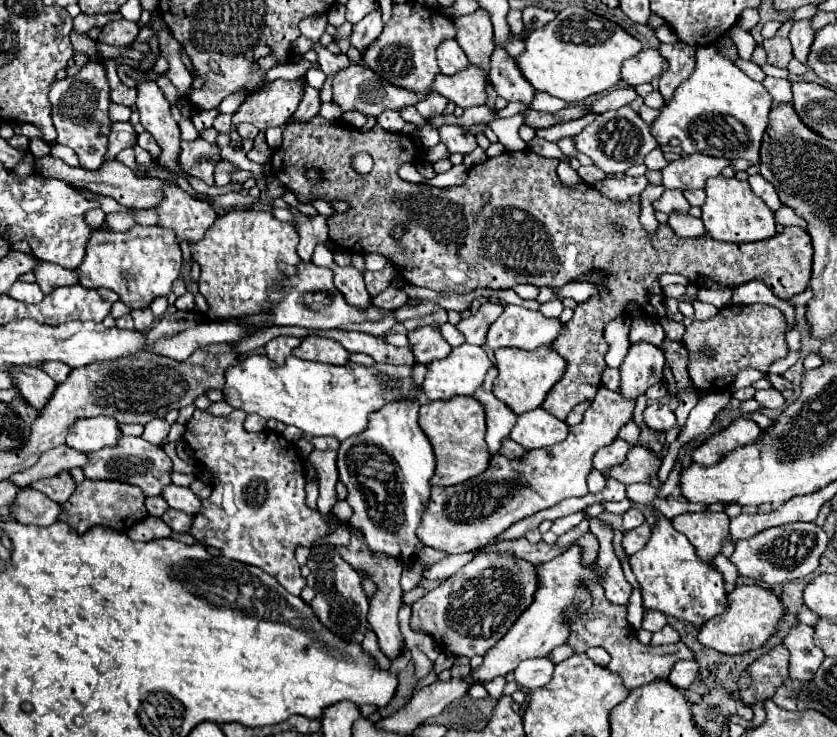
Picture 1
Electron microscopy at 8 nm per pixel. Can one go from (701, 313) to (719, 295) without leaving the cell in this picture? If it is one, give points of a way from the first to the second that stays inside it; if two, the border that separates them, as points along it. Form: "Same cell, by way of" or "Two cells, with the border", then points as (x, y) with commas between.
Two cells, with the border (698, 299), (714, 304), (718, 309), (720, 309)

